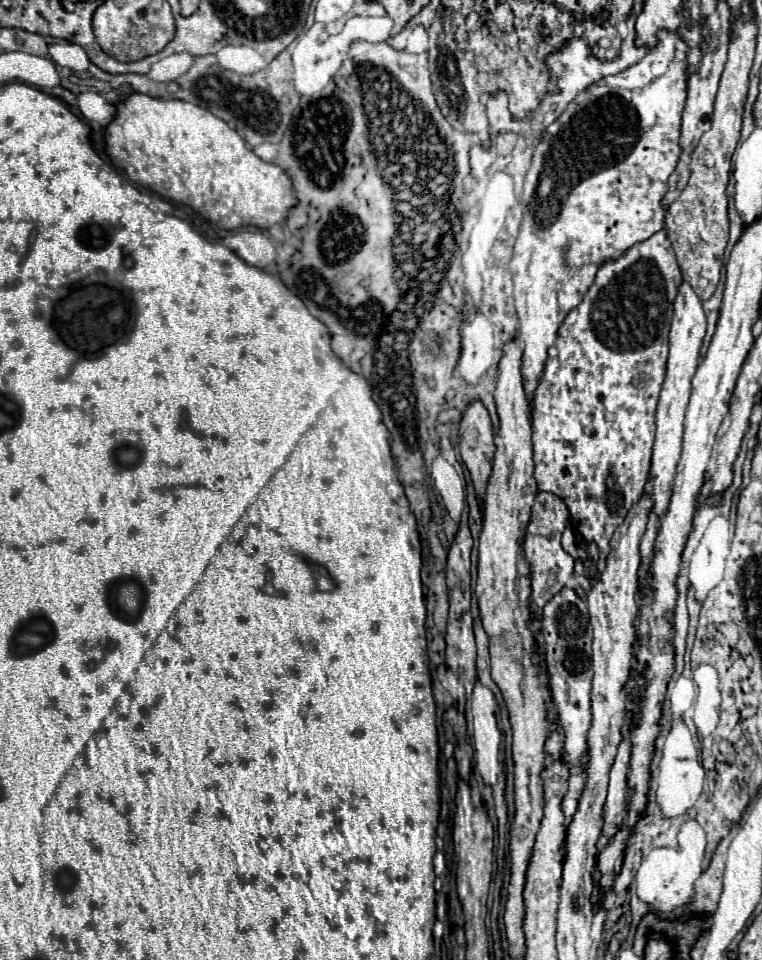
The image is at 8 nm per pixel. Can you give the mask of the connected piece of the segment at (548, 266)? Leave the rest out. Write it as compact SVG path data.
M662 29L658 43L646 57L624 69L618 75L608 75L582 91L566 111L544 131L526 175L524 185L524 219L520 235L514 245L510 271L514 277L514 301L520 319L518 341L524 343L522 379L528 405L532 411L534 391L540 383L546 351L556 341L558 325L566 313L582 301L586 289L594 283L594 275L608 259L618 259L634 243L652 237L664 227L660 201L666 193L668 175L678 163L678 133L682 123L682 109L686 103L686 57L688 45L676 31Z

